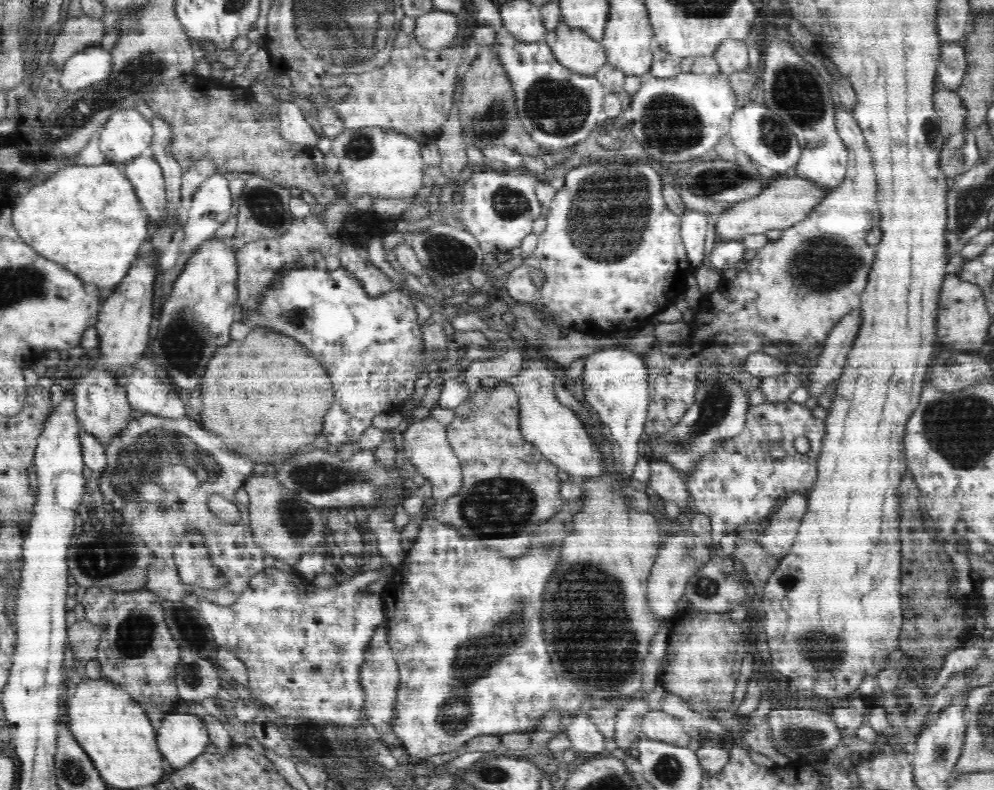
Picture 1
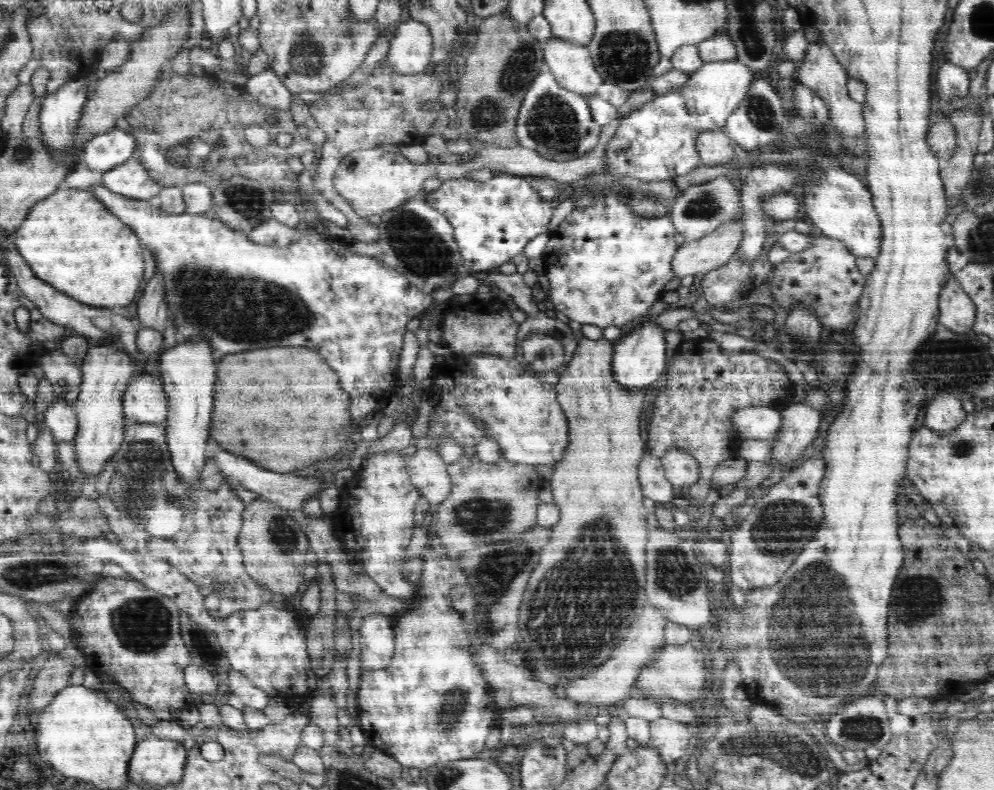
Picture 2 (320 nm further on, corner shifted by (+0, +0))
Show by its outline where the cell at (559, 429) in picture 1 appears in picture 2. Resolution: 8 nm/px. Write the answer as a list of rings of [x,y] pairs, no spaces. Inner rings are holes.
[[[472,353],[460,360],[447,358],[442,367],[433,372],[429,384],[429,398],[433,402],[429,416],[428,434],[439,444],[446,438],[457,444],[474,446],[487,436],[498,442],[501,456],[512,464],[551,464],[560,462],[569,443],[569,425],[557,401],[554,384],[541,381],[538,375],[527,378],[526,368],[515,358],[503,359],[490,353]]]

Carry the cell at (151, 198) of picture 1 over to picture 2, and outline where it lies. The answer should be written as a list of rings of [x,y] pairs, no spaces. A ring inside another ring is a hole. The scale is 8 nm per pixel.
[[[134,158],[103,172],[102,182],[105,188],[112,192],[131,199],[149,202],[156,202],[157,194],[163,189],[162,185],[151,179],[150,173],[142,163]]]

